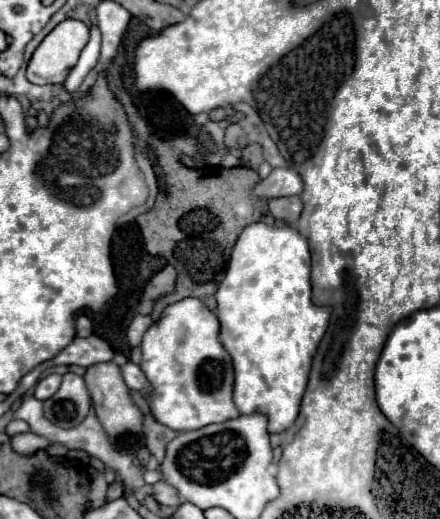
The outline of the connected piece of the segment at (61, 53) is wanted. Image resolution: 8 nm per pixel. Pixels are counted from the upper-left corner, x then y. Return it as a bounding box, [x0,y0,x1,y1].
[27,18,89,84]

